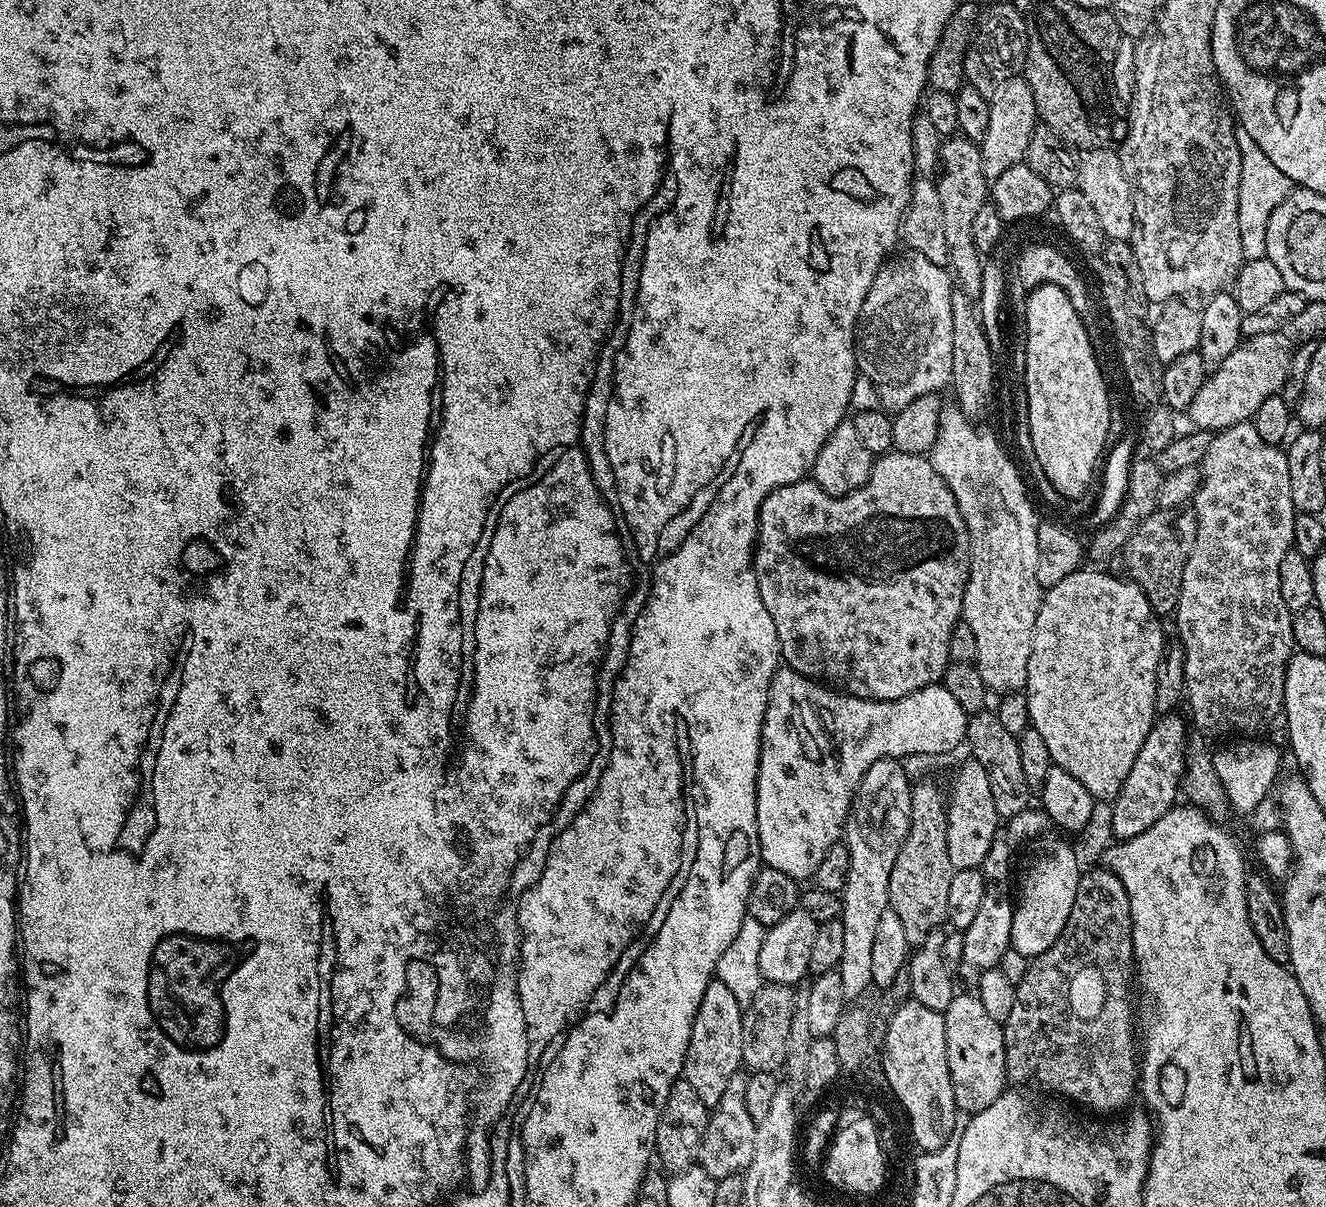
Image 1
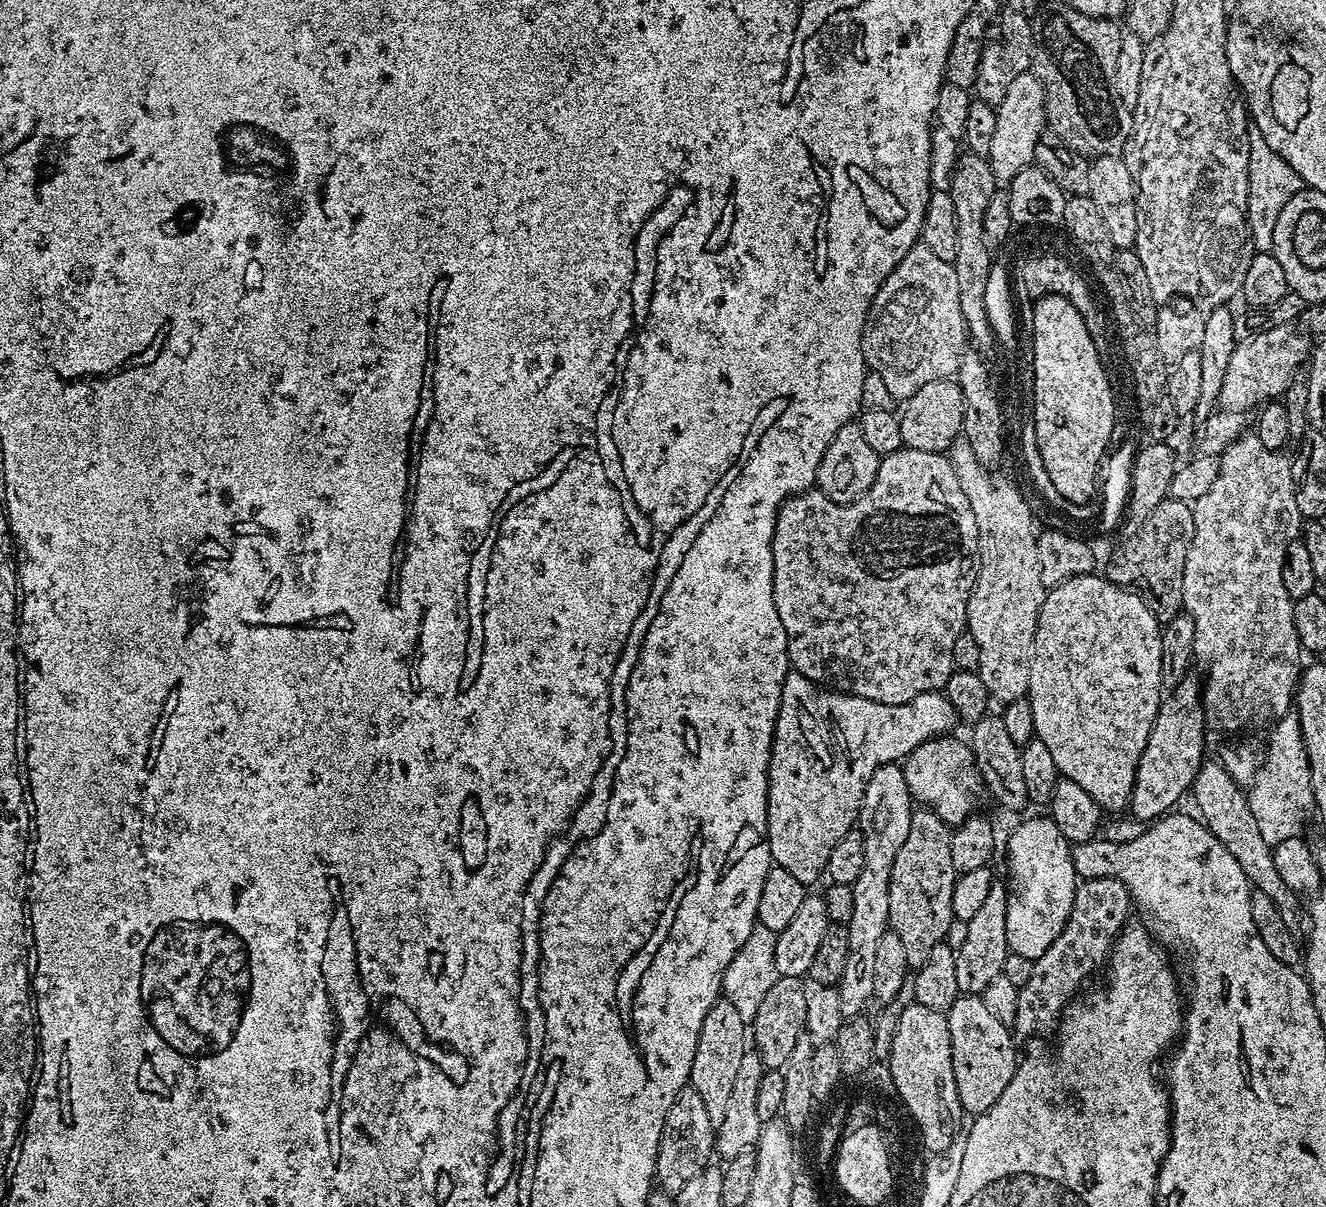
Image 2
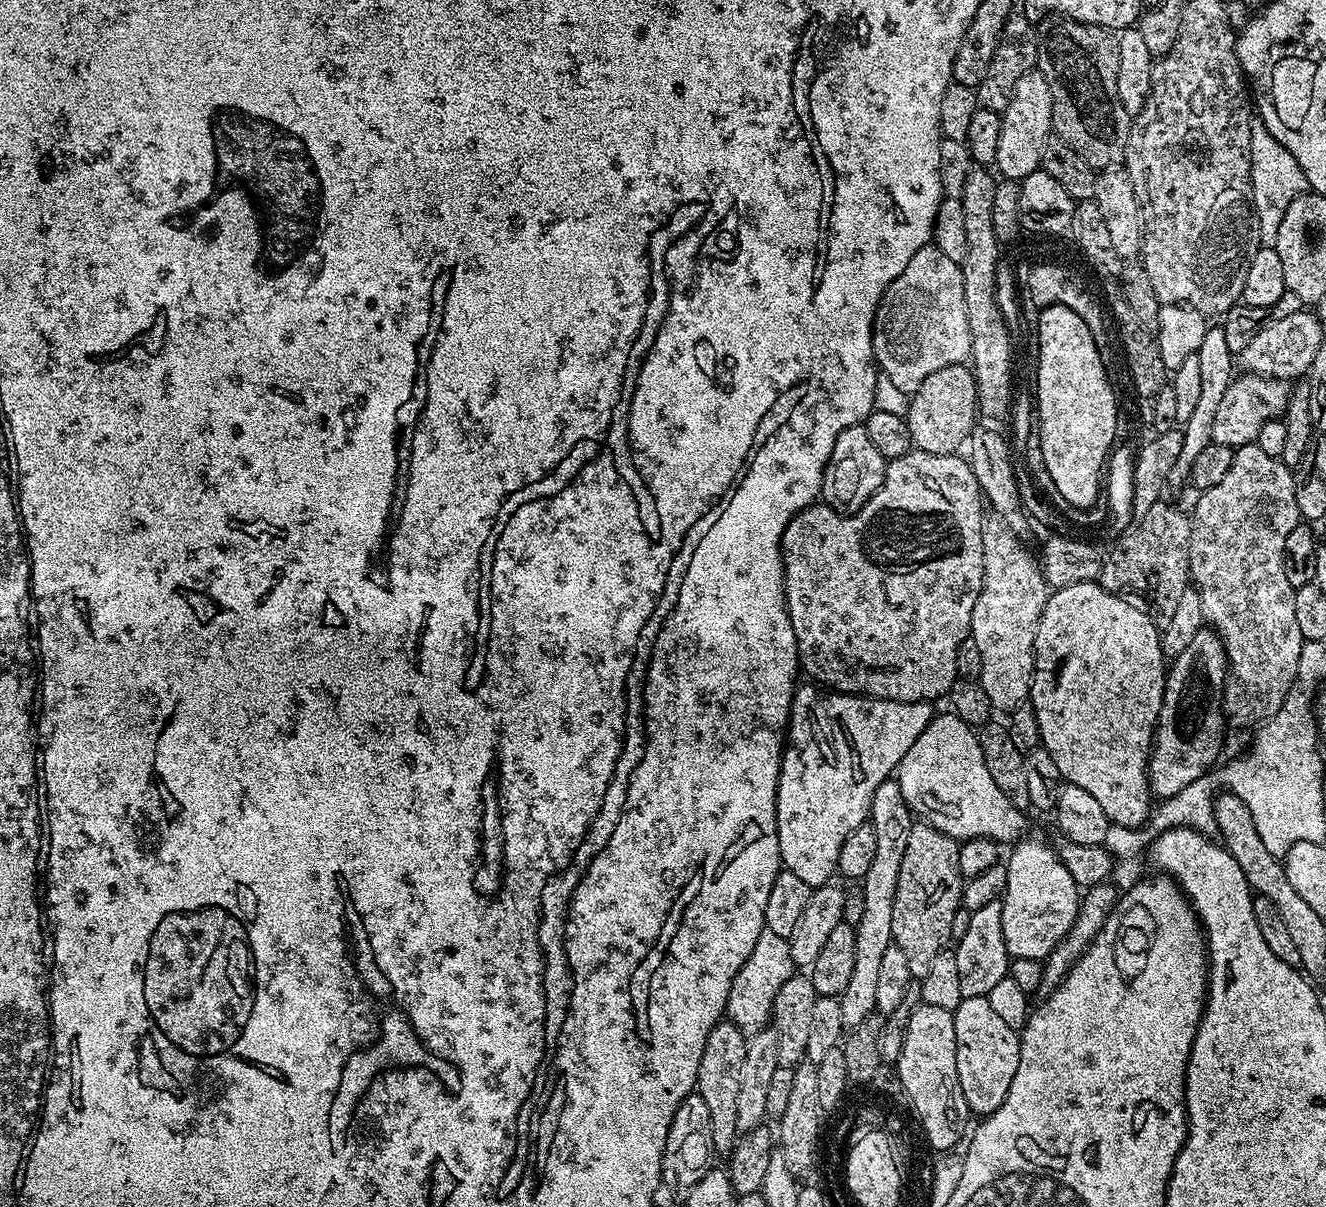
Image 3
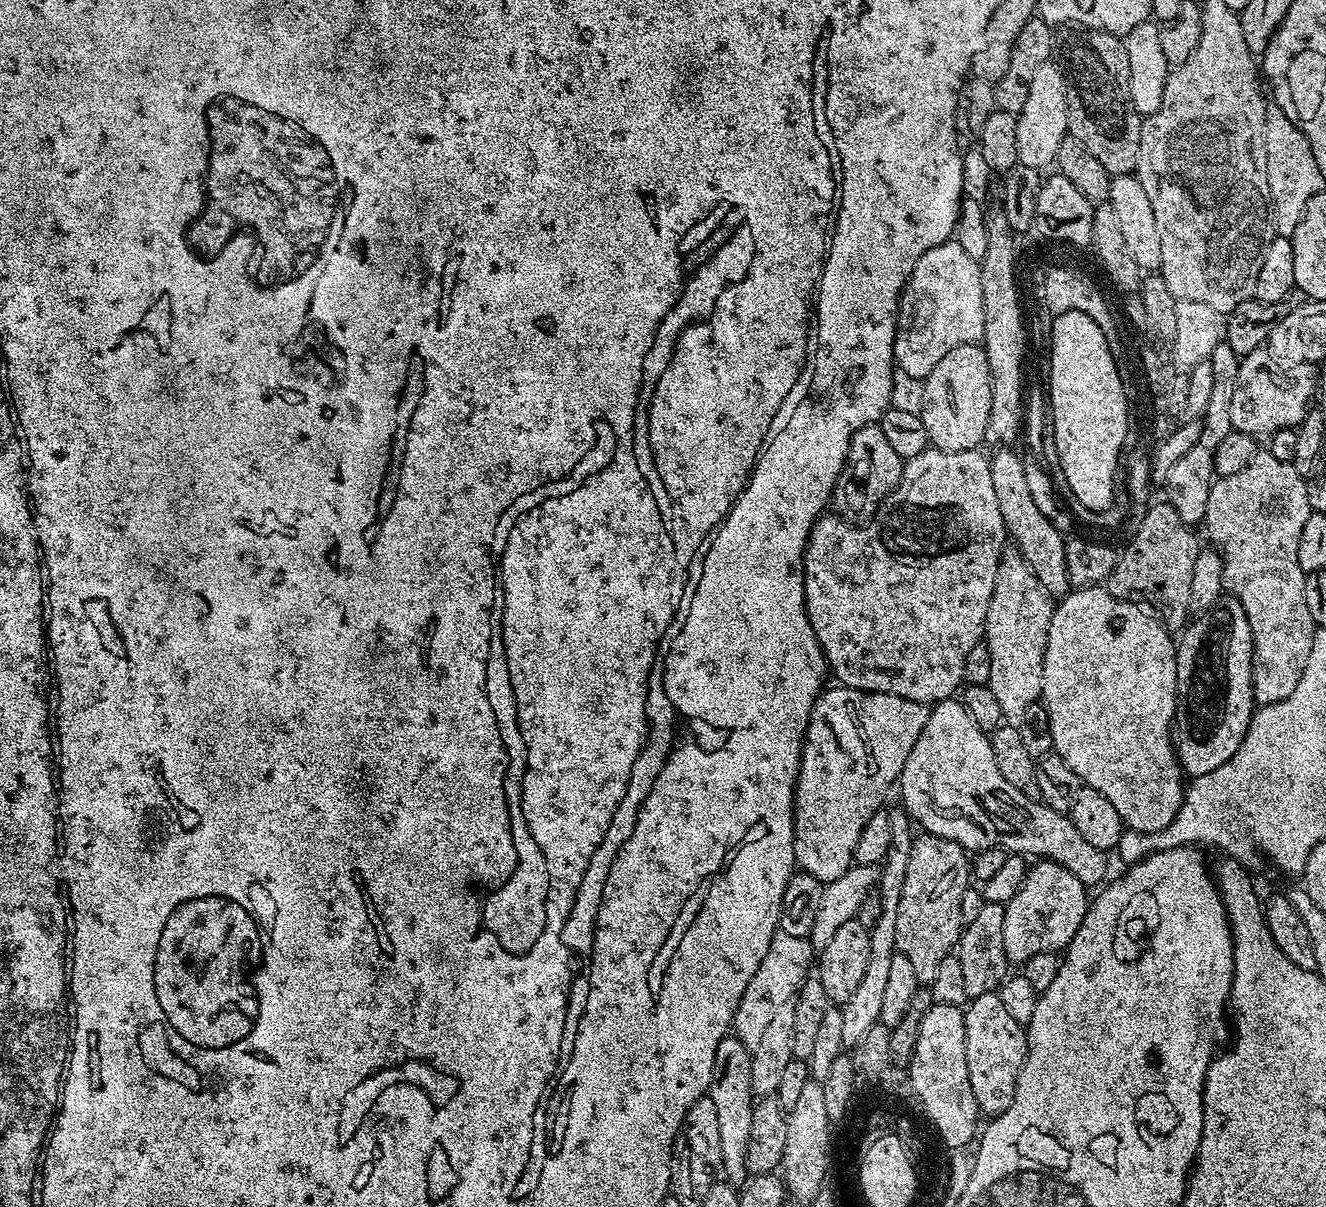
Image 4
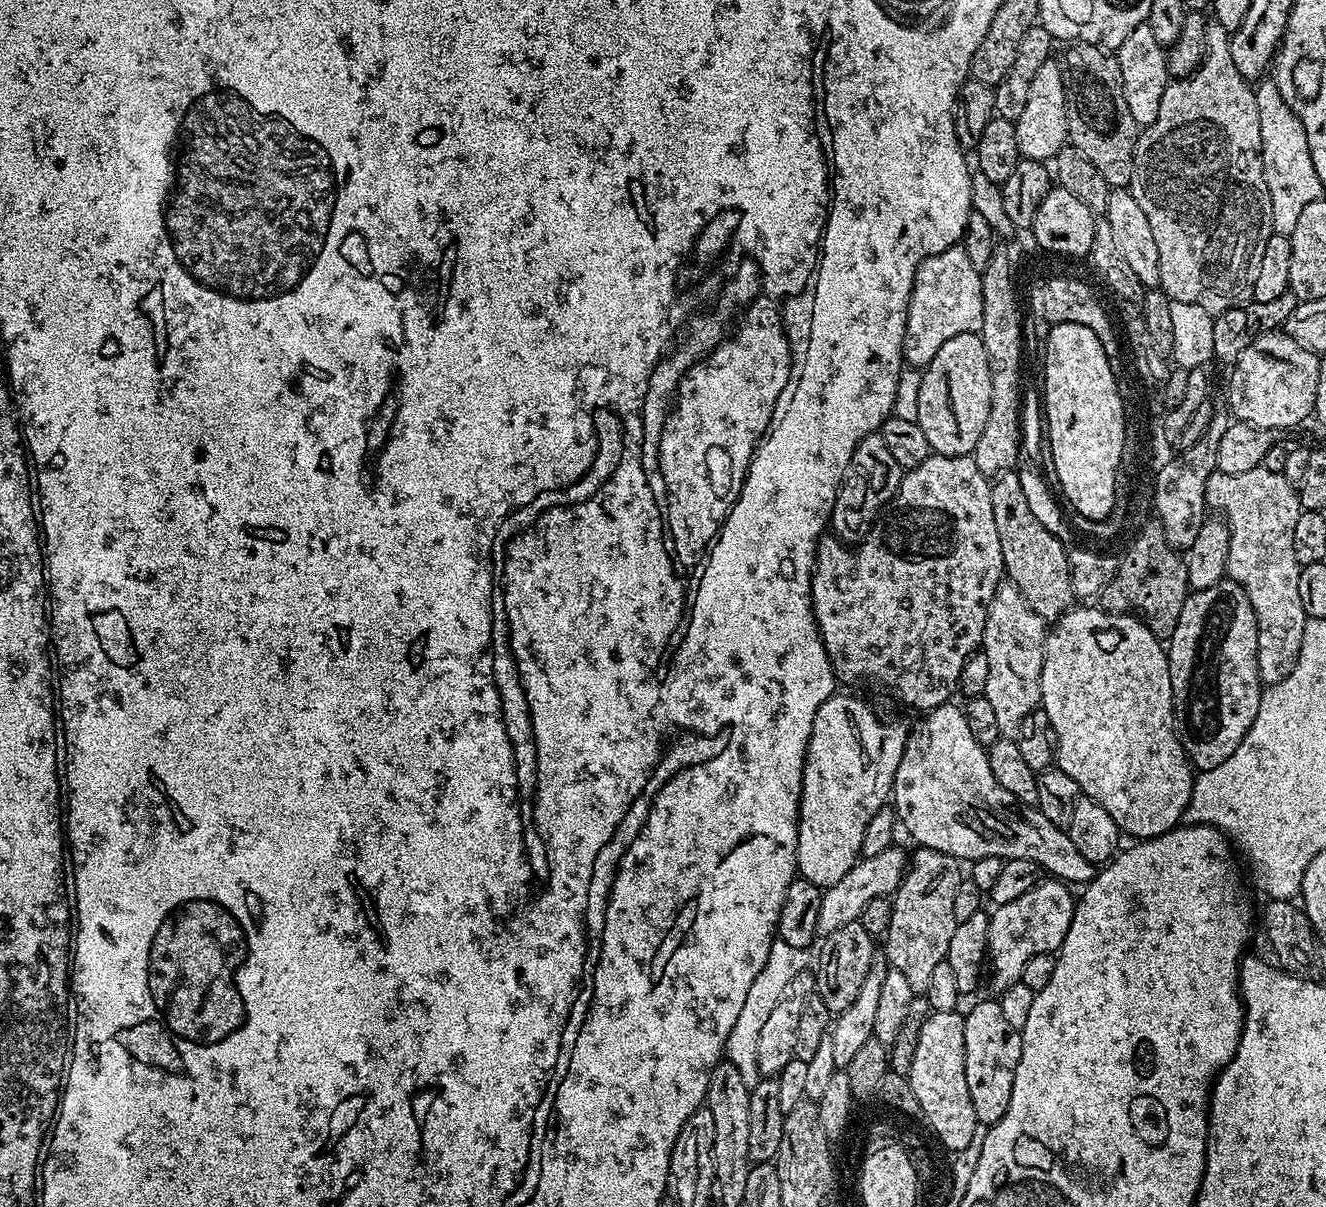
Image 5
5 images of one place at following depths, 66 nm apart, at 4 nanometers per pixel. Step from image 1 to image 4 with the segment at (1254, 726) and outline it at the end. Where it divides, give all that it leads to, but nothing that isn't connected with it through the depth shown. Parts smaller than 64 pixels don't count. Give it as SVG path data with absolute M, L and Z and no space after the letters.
M1263 459L1249 460L1247 466L1238 470L1238 474L1219 477L1209 487L1202 521L1202 529L1212 543L1209 545L1219 553L1223 587L1227 590L1229 588L1236 595L1235 603L1248 619L1248 628L1252 632L1253 698L1260 706L1273 704L1288 695L1304 668L1304 658L1308 655L1310 643L1309 625L1306 623L1304 606L1300 602L1301 585L1294 567L1296 539L1310 514L1304 481L1291 463Z

